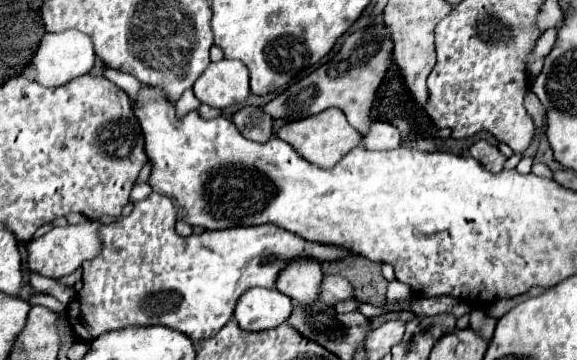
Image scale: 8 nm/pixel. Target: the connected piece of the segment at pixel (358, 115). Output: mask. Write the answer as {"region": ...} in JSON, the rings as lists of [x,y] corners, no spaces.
{"region":[[[370,24],[352,32],[340,48],[340,54],[334,56],[332,62],[320,66],[310,76],[298,80],[272,102],[268,102],[262,110],[272,118],[280,120],[296,120],[302,116],[318,114],[326,108],[340,108],[348,122],[362,134],[368,128],[368,114],[376,100],[376,92],[390,68],[390,56],[394,50],[394,42],[390,40],[390,30],[386,26]]]}

